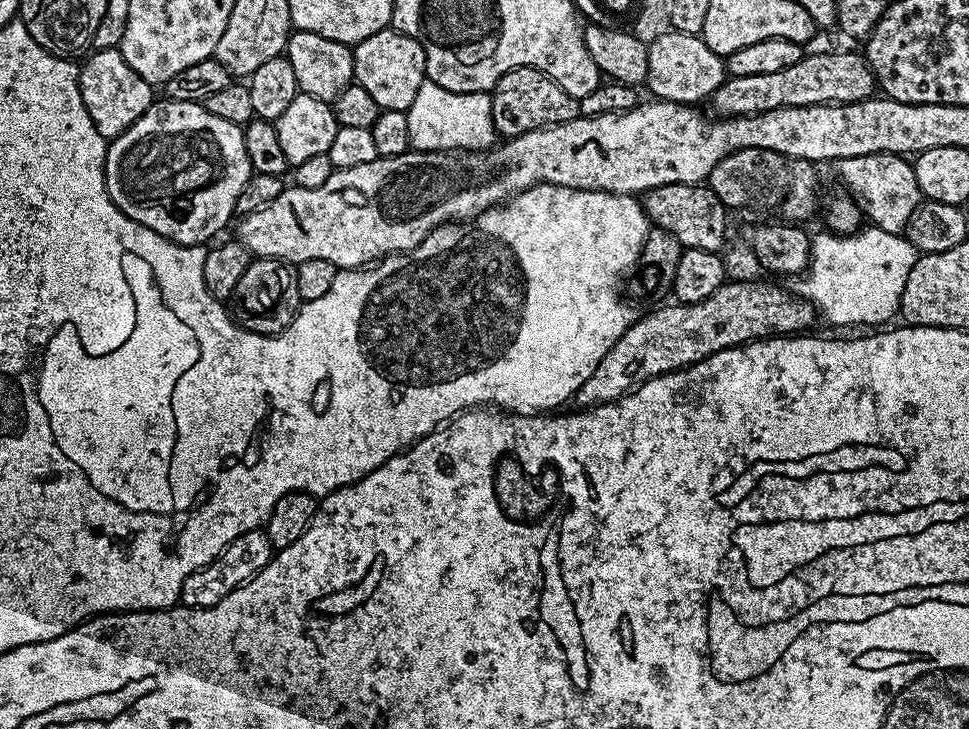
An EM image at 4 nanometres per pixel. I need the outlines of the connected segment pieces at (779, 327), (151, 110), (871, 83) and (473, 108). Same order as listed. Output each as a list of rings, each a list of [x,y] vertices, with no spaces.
[[[729,279],[710,298],[693,304],[671,302],[648,312],[644,317],[633,319],[632,324],[610,346],[606,358],[594,366],[594,374],[578,386],[574,397],[577,409],[595,408],[611,400],[621,400],[639,384],[667,372],[688,368],[710,354],[718,354],[738,344],[763,340],[771,336],[804,334],[815,320],[816,307],[795,291],[787,292],[776,284],[764,280]]]
[[[160,98],[153,102],[122,134],[107,141],[108,153],[104,159],[106,190],[134,222],[162,234],[176,244],[207,245],[228,223],[236,212],[238,194],[252,177],[252,163],[246,154],[244,129],[226,118],[218,118],[195,100],[169,100]]]
[[[859,51],[856,52],[816,52],[806,54],[794,66],[778,70],[775,74],[746,74],[745,76],[728,76],[722,86],[711,96],[710,104],[717,108],[717,113],[729,116],[757,116],[766,110],[778,110],[790,106],[814,106],[815,104],[853,104],[859,100],[869,99],[877,91],[876,76],[868,61]]]
[[[425,79],[408,108],[409,145],[418,152],[445,150],[483,150],[497,143],[498,133],[492,125],[492,97],[486,92],[451,92]]]

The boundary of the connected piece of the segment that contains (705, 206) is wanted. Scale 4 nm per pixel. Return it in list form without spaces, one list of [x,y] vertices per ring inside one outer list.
[[[671,184],[651,188],[642,196],[644,215],[655,227],[666,230],[678,238],[681,249],[697,248],[720,252],[723,249],[724,235],[728,224],[724,221],[726,209],[716,200],[715,194],[707,187],[698,184]]]

